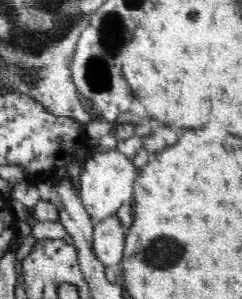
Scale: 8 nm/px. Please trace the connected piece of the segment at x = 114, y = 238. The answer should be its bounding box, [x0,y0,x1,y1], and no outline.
[92,214,125,266]

